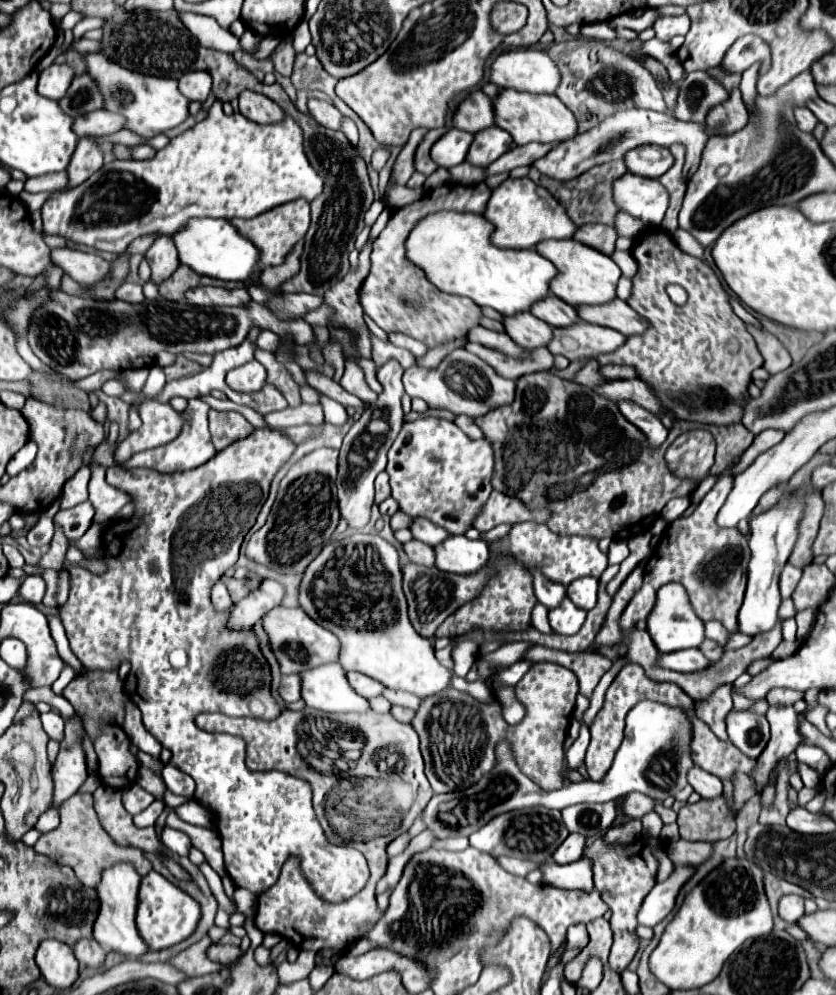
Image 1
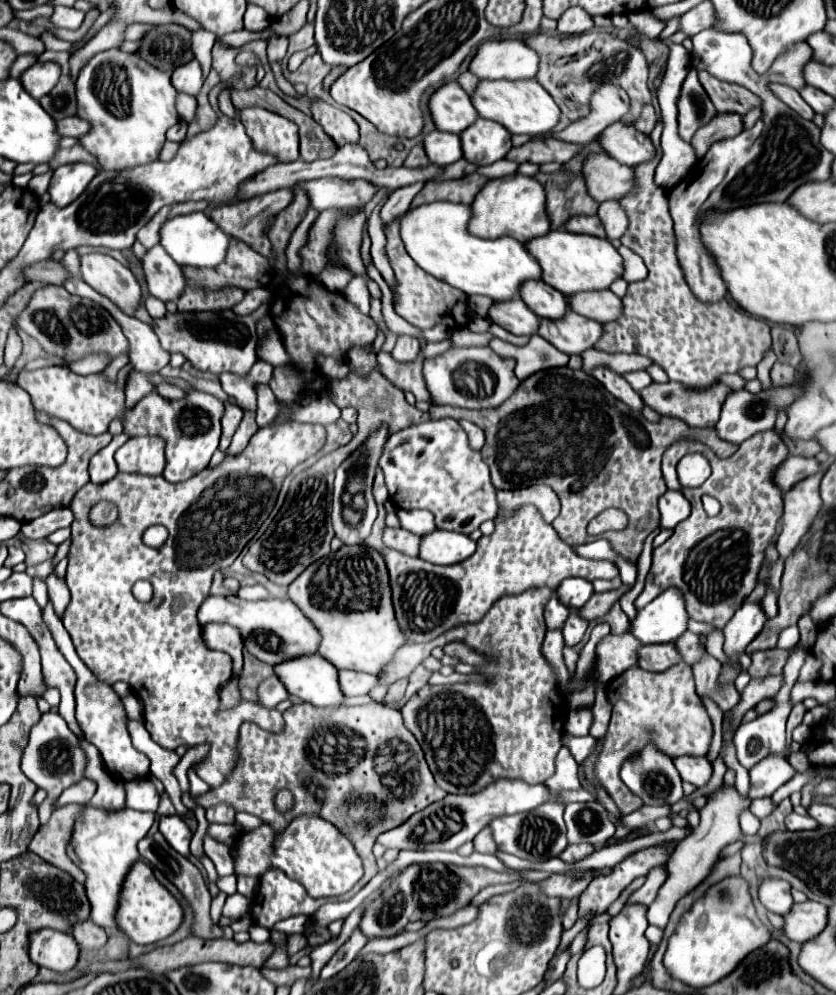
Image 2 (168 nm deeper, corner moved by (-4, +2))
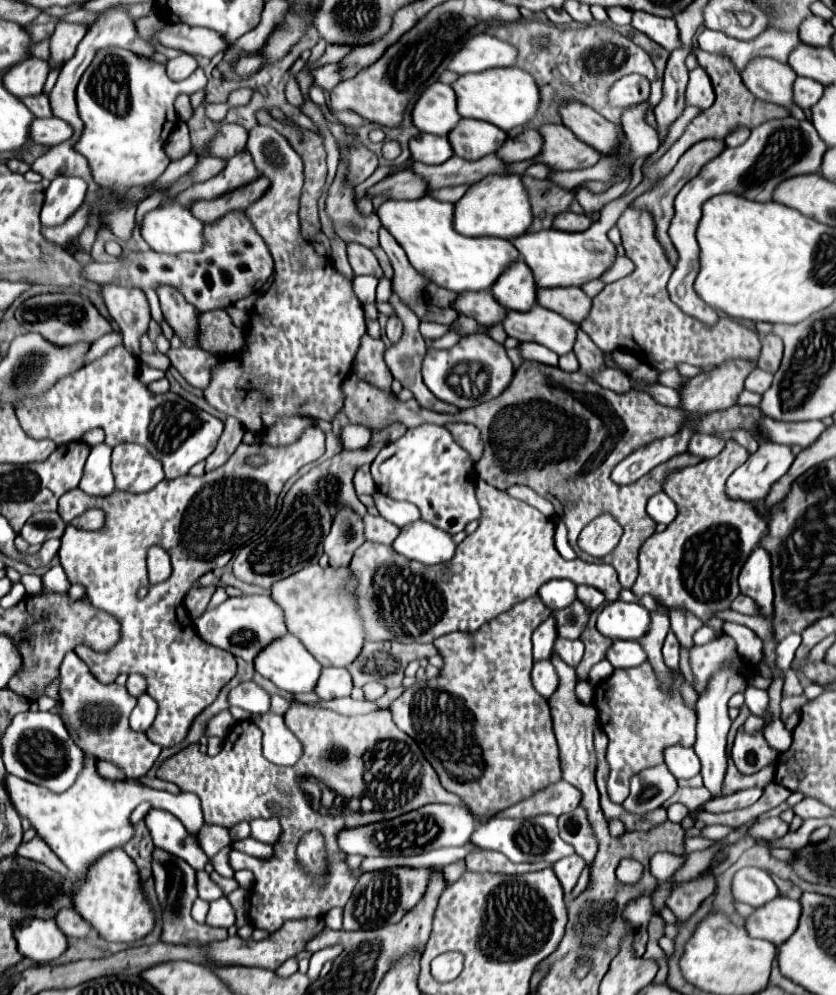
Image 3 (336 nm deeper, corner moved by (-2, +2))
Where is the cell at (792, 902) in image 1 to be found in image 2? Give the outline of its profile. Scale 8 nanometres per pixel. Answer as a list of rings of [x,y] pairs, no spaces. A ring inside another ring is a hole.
[[[765,880],[759,888],[759,898],[769,912],[775,912],[781,916],[787,914],[793,906],[791,884],[787,884],[785,880]]]

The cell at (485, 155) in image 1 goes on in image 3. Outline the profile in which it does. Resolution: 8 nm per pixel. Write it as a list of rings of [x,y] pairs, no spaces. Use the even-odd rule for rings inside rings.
[[[463,118],[449,134],[449,144],[453,152],[459,158],[465,160],[477,160],[485,154],[497,152],[497,148],[503,144],[507,134],[503,134],[501,128],[483,122],[483,120],[471,120]]]

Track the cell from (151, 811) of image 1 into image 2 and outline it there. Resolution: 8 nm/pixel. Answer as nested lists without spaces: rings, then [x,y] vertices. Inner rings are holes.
[[[85,806],[83,814],[75,824],[69,856],[87,874],[85,888],[87,888],[87,898],[91,902],[91,920],[105,930],[113,930],[113,932],[119,930],[117,910],[119,910],[123,882],[131,866],[141,858],[137,850],[137,842],[149,832],[155,818],[157,814],[153,812],[139,812],[131,808],[127,808],[127,812],[113,814],[113,812],[99,812],[91,806]]]

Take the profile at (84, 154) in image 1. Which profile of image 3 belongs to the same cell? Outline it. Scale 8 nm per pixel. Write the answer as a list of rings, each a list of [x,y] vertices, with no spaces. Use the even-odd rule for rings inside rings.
[[[57,176],[45,192],[45,204],[41,210],[41,226],[63,224],[85,200],[87,184],[81,178]]]

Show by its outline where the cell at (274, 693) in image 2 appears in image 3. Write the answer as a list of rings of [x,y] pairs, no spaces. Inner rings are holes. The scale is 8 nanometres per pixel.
[[[241,682],[233,690],[229,690],[227,702],[229,706],[239,706],[251,714],[265,714],[269,712],[271,696],[267,690],[263,690],[255,682]]]

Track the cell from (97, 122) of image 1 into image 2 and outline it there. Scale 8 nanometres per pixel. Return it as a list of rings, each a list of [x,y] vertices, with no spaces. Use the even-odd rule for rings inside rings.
[[[69,116],[69,118],[63,118],[57,122],[57,128],[59,128],[59,134],[61,136],[85,136],[89,130],[91,130],[91,122],[85,120],[85,118],[79,118],[79,116]]]

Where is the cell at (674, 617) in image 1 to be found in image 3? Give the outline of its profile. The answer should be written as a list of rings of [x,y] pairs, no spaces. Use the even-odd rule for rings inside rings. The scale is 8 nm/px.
[[[615,600],[599,612],[595,626],[611,640],[637,640],[649,630],[649,610]]]

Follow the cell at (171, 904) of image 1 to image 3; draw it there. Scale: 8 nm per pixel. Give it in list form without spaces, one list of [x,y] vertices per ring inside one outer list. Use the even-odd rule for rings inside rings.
[[[113,848],[89,866],[83,884],[73,888],[73,908],[87,920],[95,932],[109,942],[135,942],[153,930],[153,910],[145,902],[135,862],[121,850]]]

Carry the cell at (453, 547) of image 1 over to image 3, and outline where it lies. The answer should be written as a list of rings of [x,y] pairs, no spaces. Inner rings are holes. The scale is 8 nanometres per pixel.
[[[415,520],[403,526],[391,544],[397,554],[423,564],[441,564],[451,560],[455,546],[457,544],[451,540],[451,534],[441,532],[441,528],[435,528],[433,524],[425,524],[425,520]]]

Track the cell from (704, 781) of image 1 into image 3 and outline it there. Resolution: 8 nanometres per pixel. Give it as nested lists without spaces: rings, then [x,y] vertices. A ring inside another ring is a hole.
[[[671,746],[671,748],[665,748],[663,758],[669,772],[675,778],[693,778],[695,774],[699,774],[701,762],[697,760],[697,754],[693,752],[693,748]]]

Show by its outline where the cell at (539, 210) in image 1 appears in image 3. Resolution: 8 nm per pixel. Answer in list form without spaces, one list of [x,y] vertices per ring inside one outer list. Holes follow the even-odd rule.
[[[485,176],[477,184],[469,186],[465,196],[455,204],[453,228],[463,236],[497,236],[513,240],[527,232],[531,220],[529,196],[523,188],[521,176]]]

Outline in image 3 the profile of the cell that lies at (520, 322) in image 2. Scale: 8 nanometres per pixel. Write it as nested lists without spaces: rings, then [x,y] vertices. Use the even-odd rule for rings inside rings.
[[[489,290],[457,294],[453,300],[453,310],[477,320],[479,324],[499,324],[507,314],[507,310],[497,304],[497,300],[493,300]]]

